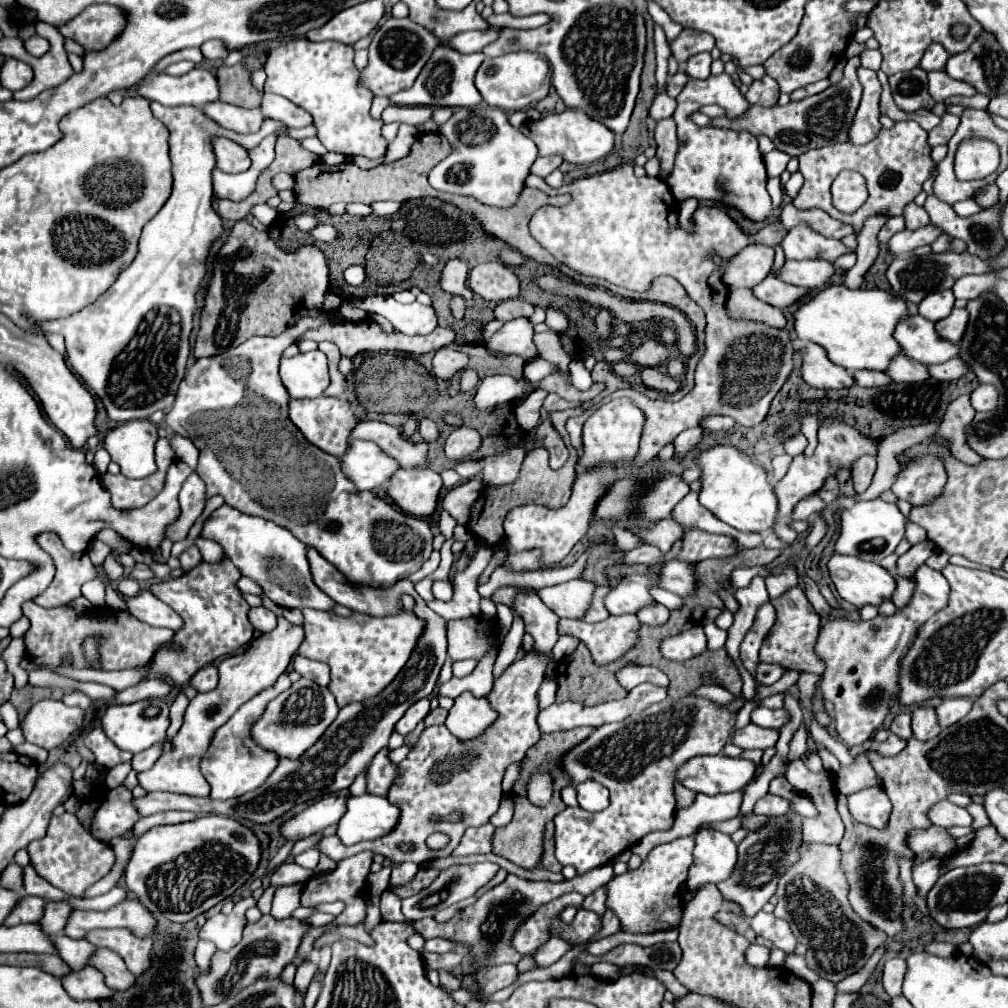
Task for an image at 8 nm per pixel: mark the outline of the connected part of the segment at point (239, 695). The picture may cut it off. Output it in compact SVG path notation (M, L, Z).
M278 617L276 629L262 633L260 637L252 639L250 647L242 655L234 655L224 659L218 665L220 681L218 687L208 693L198 693L184 715L184 725L180 727L178 735L172 739L172 753L162 755L152 769L138 773L138 783L146 791L168 791L168 793L182 793L192 797L208 797L210 785L200 773L200 759L218 727L222 727L240 705L244 705L248 699L252 699L262 689L268 689L276 683L276 679L286 671L290 659L296 655L298 647L302 645L304 629L300 625L290 623L284 617Z

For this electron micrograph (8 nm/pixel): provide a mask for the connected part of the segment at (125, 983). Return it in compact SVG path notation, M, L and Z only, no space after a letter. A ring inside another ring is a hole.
M98 947L94 951L94 959L90 959L90 965L106 977L106 985L114 991L126 991L134 985L134 975L126 969L120 955L106 947Z

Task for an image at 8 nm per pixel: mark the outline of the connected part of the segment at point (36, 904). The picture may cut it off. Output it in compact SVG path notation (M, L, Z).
M24 895L24 897L20 897L18 907L14 909L14 913L10 913L4 923L6 925L36 923L42 917L42 909L44 909L44 899L32 897L32 895Z

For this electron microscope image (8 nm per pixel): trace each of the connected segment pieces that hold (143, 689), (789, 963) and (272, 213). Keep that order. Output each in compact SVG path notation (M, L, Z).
M146 677L138 685L124 689L116 695L114 703L136 703L142 699L154 699L154 697L166 697L170 693L172 685L162 677Z
M788 955L786 957L786 969L790 969L794 975L806 979L806 981L818 981L820 975L816 971L810 971L810 967L806 967L806 959L800 955Z
M256 205L252 208L251 214L263 224L270 226L278 217L276 209L265 205Z

